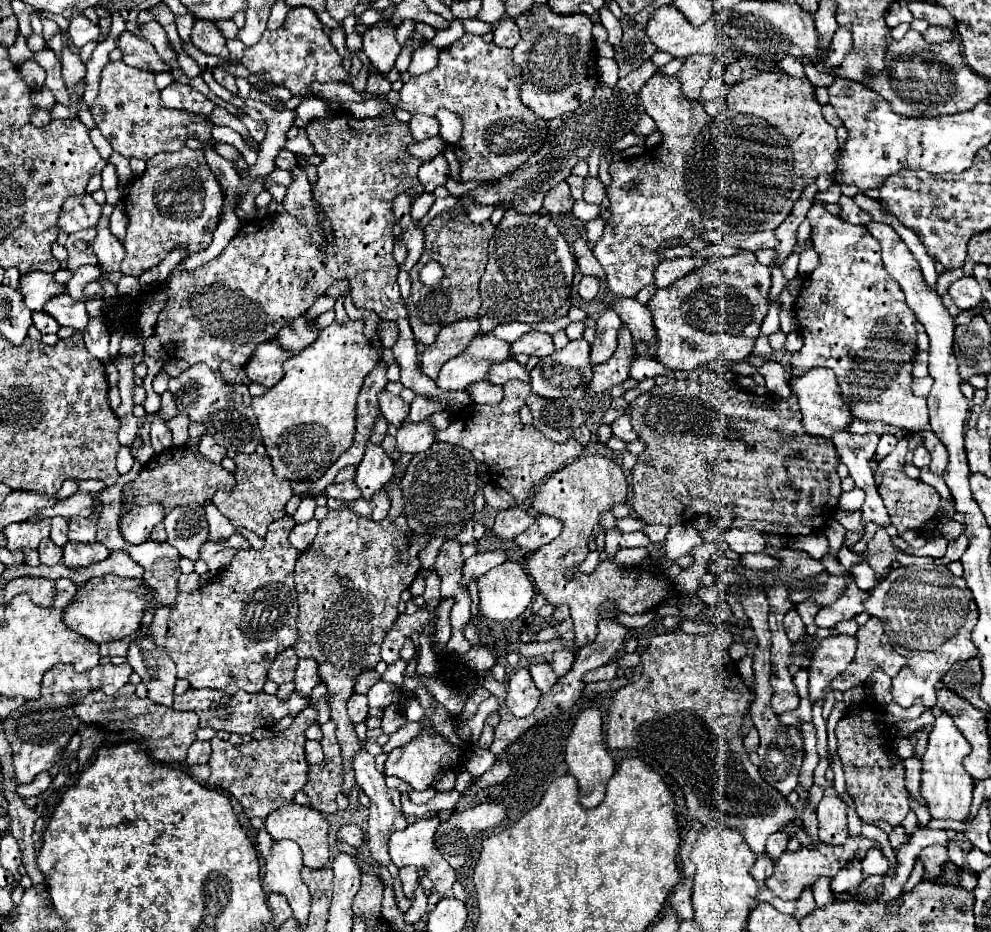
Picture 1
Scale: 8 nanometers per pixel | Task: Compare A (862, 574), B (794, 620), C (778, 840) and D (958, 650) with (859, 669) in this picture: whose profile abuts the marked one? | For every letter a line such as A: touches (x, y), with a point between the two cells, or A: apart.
A: apart
B: apart
C: apart
D: touches (891, 644)

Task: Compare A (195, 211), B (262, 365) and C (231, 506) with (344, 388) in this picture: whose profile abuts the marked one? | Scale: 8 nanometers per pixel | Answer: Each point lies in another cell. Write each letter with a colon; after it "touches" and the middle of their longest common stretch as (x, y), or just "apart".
A: apart
B: touches (284, 372)
C: touches (273, 470)

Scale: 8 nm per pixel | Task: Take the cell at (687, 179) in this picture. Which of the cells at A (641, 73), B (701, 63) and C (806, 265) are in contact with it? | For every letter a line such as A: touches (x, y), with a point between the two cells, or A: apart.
A: touches (647, 80)
B: touches (683, 90)
C: apart

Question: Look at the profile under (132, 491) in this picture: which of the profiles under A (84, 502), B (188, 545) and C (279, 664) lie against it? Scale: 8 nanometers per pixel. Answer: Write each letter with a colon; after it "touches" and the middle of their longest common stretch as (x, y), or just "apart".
A: apart
B: touches (186, 505)
C: apart

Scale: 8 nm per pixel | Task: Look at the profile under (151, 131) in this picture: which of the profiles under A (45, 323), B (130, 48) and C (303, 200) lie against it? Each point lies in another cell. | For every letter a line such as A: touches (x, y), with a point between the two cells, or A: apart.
A: apart
B: touches (137, 68)
C: apart

